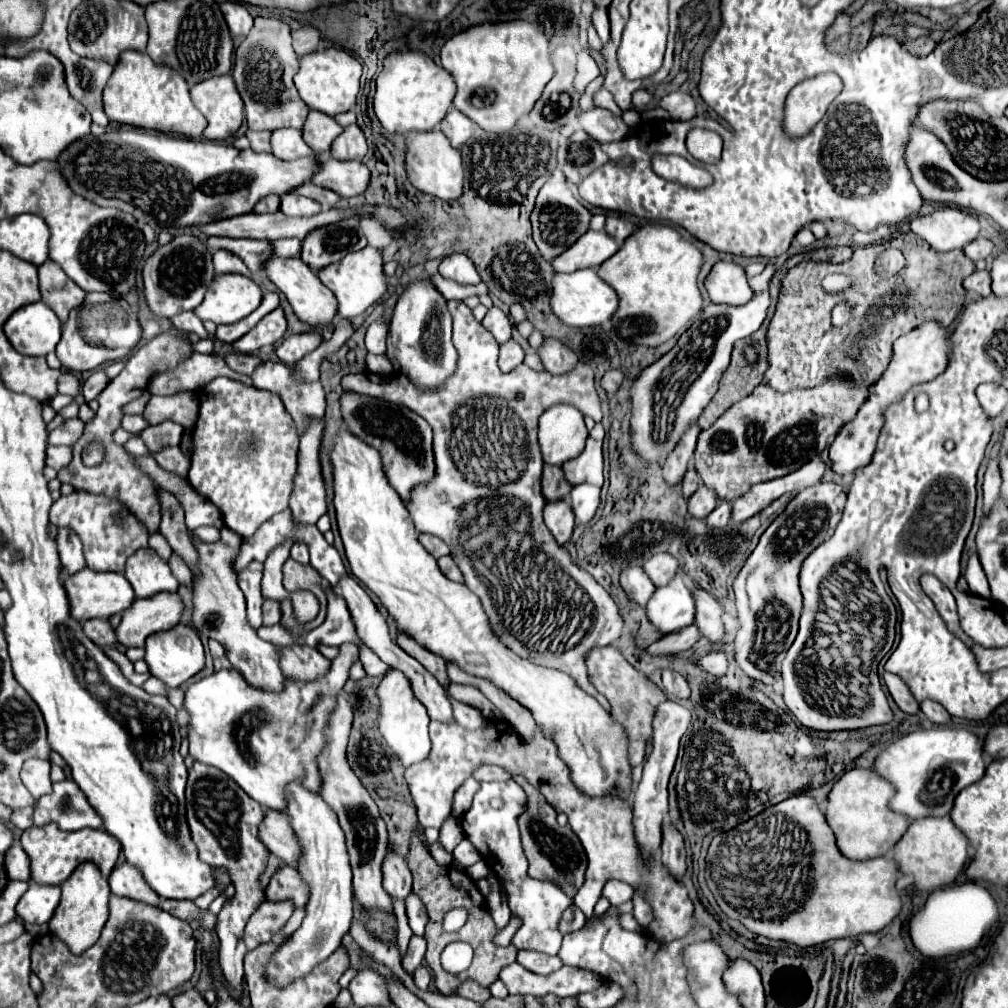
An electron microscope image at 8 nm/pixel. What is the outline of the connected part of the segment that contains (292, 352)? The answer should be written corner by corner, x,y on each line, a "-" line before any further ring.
303,332
303,334
291,334
289,338
283,340
283,344
275,350
277,358
287,364
293,366
299,358
307,356
309,352
313,352
317,346
321,344
321,334
319,332

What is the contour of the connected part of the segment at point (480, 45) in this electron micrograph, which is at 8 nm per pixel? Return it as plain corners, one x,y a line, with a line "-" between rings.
519,20
477,24
455,34
441,48
441,64
457,82
453,106
493,134
509,132
523,114
529,114
553,76
545,34

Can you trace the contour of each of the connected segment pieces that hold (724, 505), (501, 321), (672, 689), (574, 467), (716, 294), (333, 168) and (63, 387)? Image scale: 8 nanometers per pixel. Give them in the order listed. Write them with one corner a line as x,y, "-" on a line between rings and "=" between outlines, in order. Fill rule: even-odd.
719,502
717,508
707,516
707,528
709,530
723,528
727,526
729,518
731,518
731,502
=
497,306
489,308
489,312
481,320
481,324
483,324
485,330
489,330
495,336
495,340
499,344
503,344
503,342
507,342
511,338
511,322
509,322
509,316
501,308
497,308
=
663,670
663,686
665,686
665,692
673,698
679,698
679,700
689,698
687,680
675,670
=
589,438
583,454
563,464
563,474
571,486
585,484
585,482
593,486
603,486
601,442
=
717,262
705,278
705,288
713,304
743,306
753,298
745,270
733,262
=
327,158
327,160
323,160
319,174
311,182
319,184
323,188
335,190
341,198
351,198
351,196
359,196
367,190
369,178
371,178
371,172
361,160
341,162
335,158
=
63,372
58,380
58,392
75,397
79,394
80,382
70,372

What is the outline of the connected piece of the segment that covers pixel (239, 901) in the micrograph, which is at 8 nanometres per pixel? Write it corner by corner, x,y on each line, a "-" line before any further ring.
193,762
193,766
189,768
185,794
187,794
187,824
191,830
191,838
197,846
199,860
209,864
211,868
225,868
231,874
231,880
237,890
233,898
219,912
219,922
215,914
195,906
195,902
191,900
167,900
165,898
161,902
161,908
177,918
195,920
209,932
215,932
217,928
217,936
221,942
219,962
221,962
225,980
231,986
231,990
237,996
241,996
243,958
247,952
247,946
243,942
245,924
265,898
259,878
267,868
269,850
257,836
257,828
263,822
263,808
253,798
249,798
233,778
227,778
227,774
223,774
221,770
201,764
201,762

